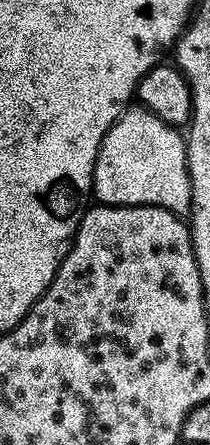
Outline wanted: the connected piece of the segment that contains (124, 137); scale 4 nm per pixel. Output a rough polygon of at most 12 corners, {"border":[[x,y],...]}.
{"border":[[143,107],[106,131],[102,205],[192,204],[185,138]]}

